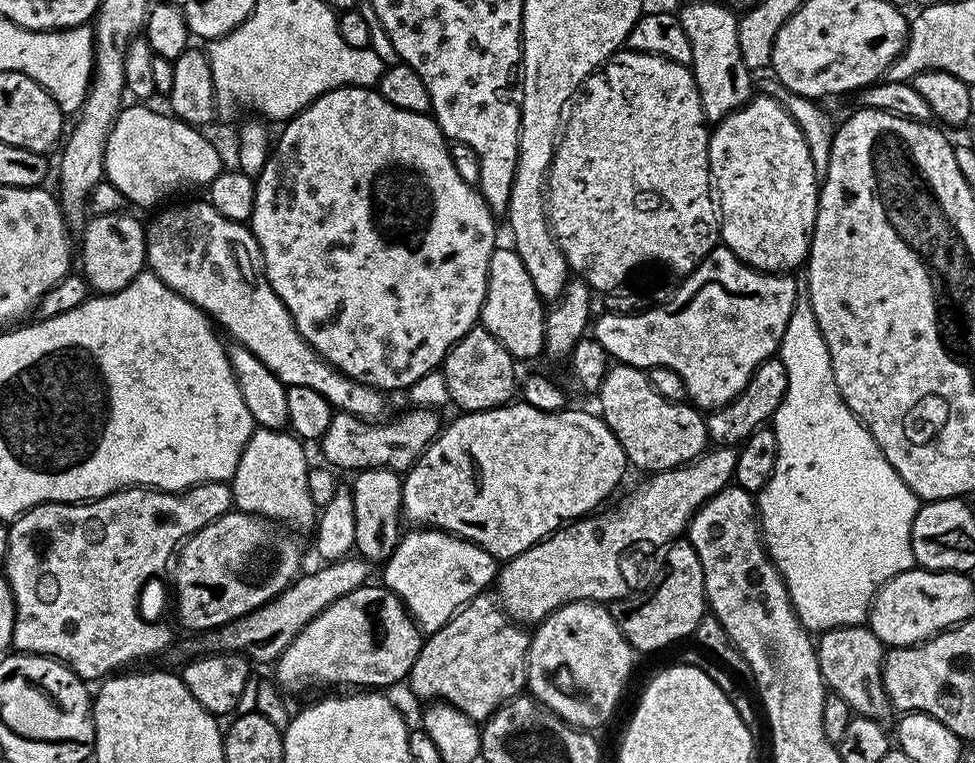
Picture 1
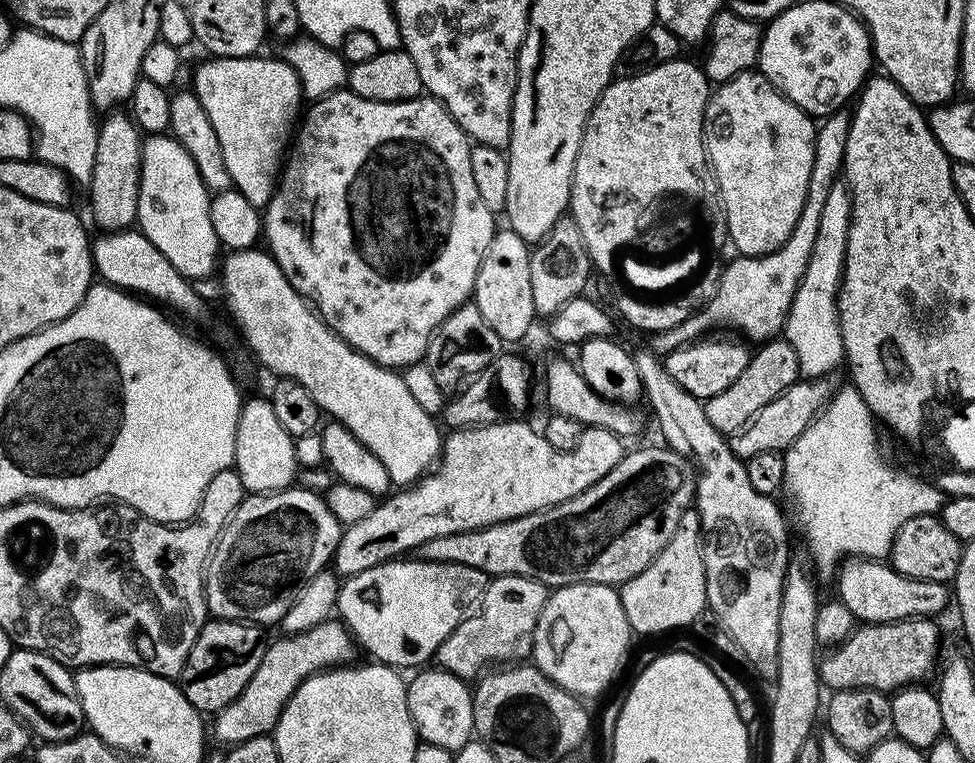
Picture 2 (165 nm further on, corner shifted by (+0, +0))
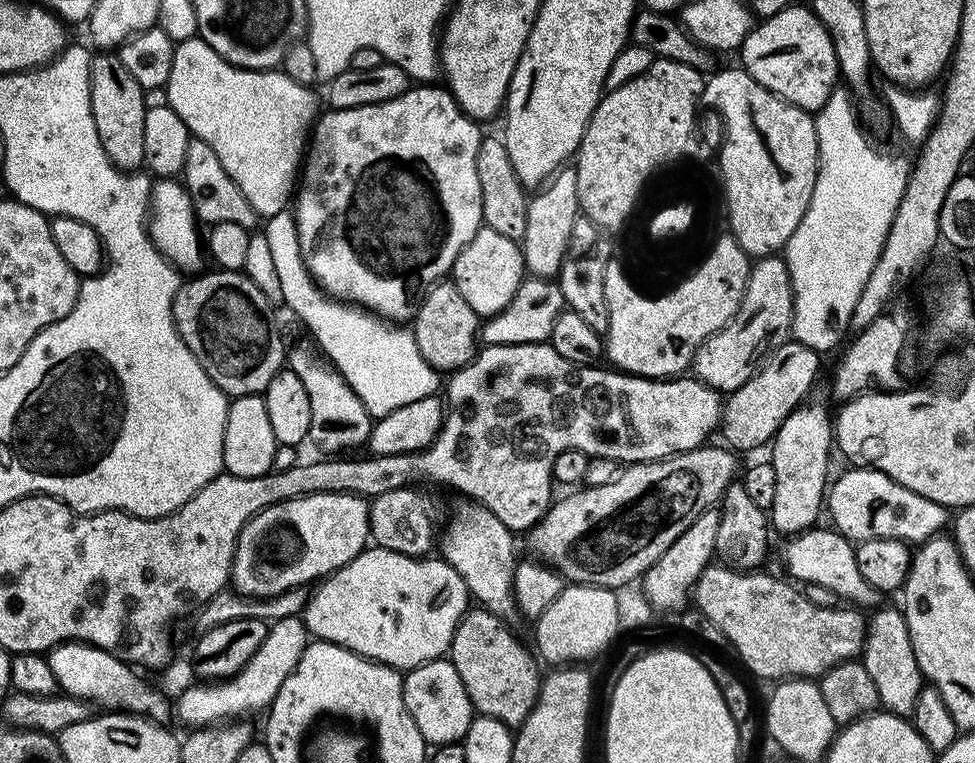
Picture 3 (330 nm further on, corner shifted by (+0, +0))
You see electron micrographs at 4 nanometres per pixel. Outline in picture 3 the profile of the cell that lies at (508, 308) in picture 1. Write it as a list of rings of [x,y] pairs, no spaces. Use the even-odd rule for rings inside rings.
[[[481,226],[458,254],[450,276],[458,286],[458,294],[470,302],[470,310],[474,310],[481,318],[496,317],[507,310],[520,284],[526,279],[521,245],[497,230]]]

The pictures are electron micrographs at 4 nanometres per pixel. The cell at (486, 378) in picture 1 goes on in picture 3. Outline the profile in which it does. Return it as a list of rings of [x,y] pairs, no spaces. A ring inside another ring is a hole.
[[[448,278],[432,285],[420,302],[410,331],[416,339],[422,358],[440,374],[451,374],[470,363],[478,351],[481,317],[470,310],[470,302],[458,294],[458,286]]]

